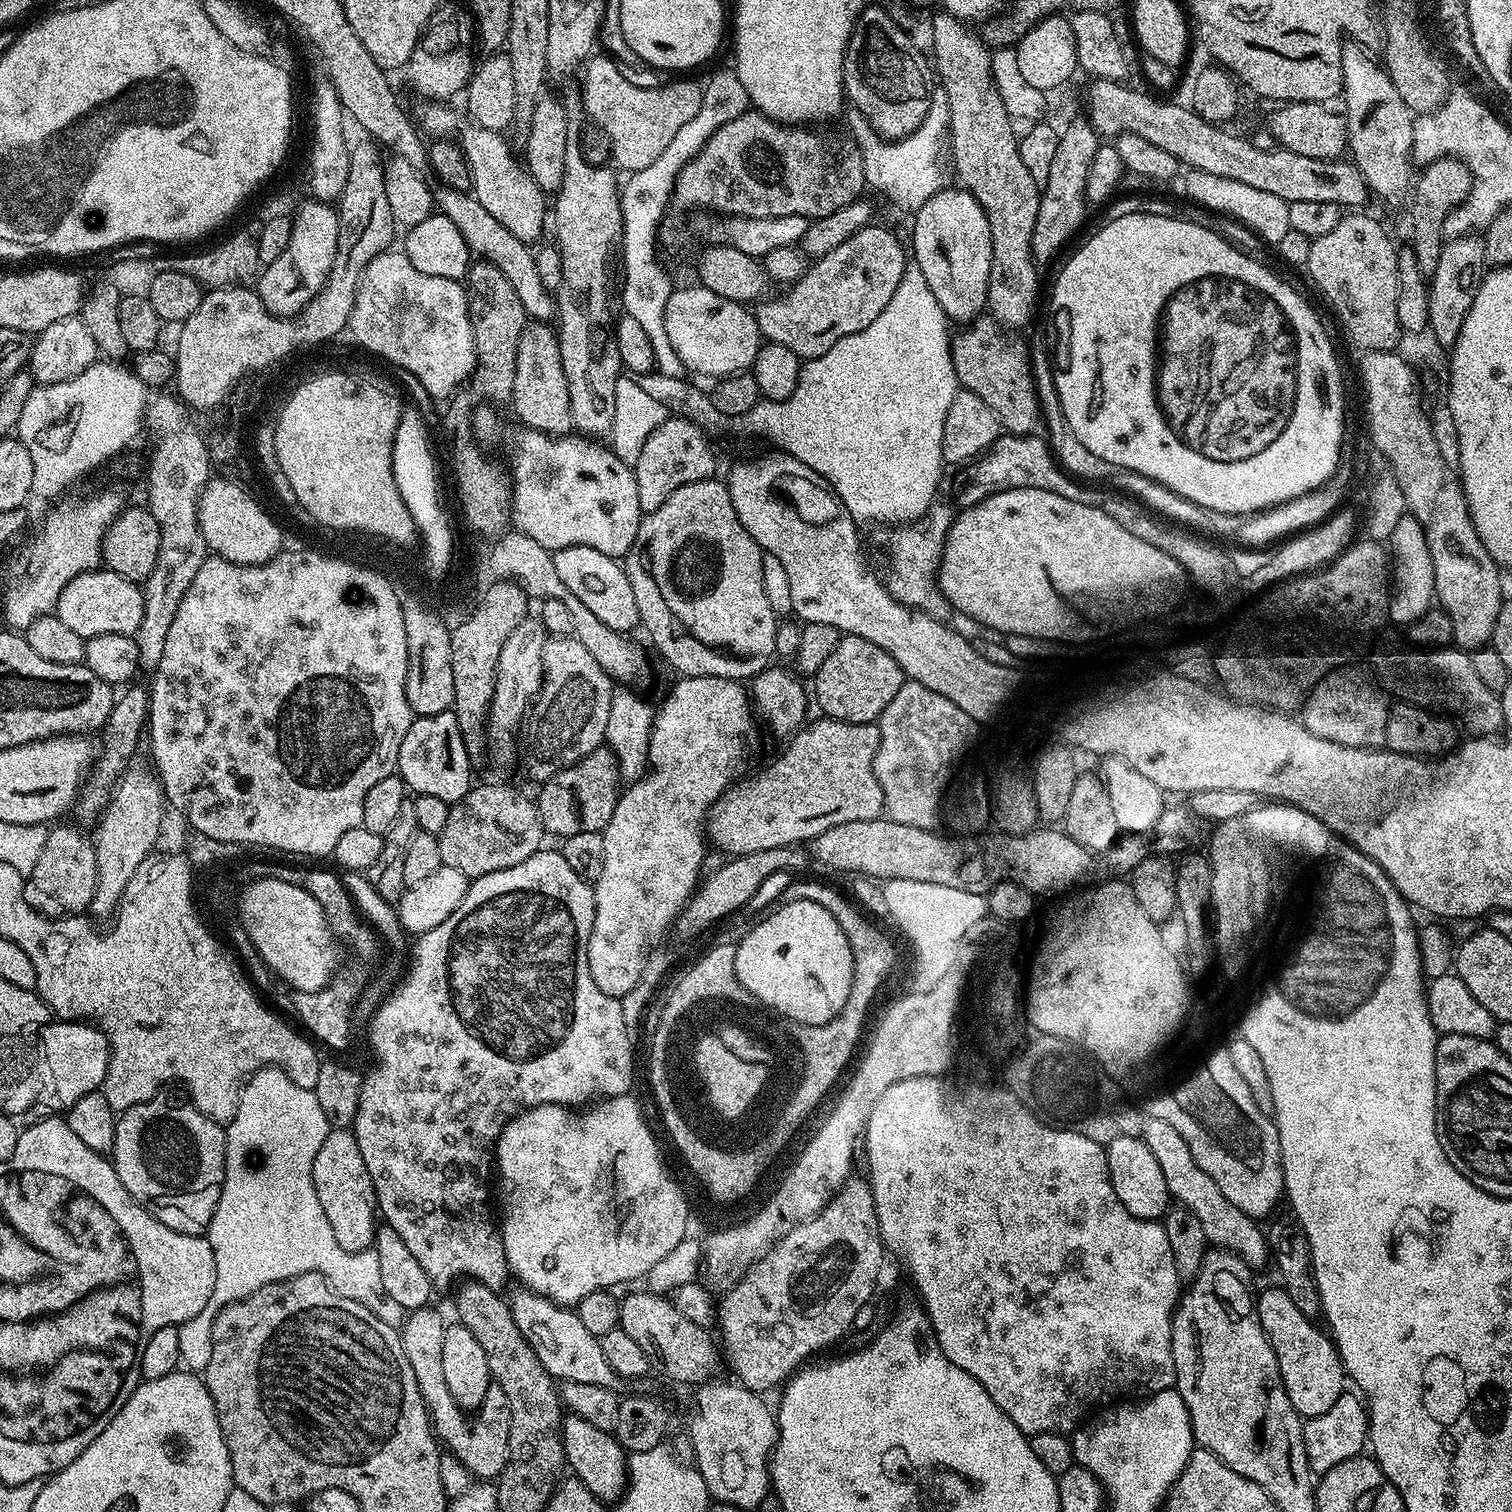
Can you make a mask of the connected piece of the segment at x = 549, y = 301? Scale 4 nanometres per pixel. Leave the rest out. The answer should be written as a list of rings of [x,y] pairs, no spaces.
[[[440,186],[433,193],[435,207],[441,215],[450,218],[454,226],[466,240],[469,251],[480,257],[489,260],[497,265],[502,274],[505,274],[514,290],[518,293],[518,298],[522,300],[525,315],[533,321],[539,323],[549,323],[555,319],[558,312],[558,304],[551,291],[547,291],[540,278],[538,263],[535,255],[531,254],[531,248],[525,241],[520,240],[506,230],[496,218],[491,217],[482,204],[471,193],[463,189]]]

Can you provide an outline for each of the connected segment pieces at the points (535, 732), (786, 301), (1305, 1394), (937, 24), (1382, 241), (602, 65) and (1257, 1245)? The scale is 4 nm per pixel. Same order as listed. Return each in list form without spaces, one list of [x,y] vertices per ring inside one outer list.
[[[549,635],[542,650],[544,677],[528,709],[524,723],[518,729],[518,760],[535,782],[543,782],[562,769],[577,764],[604,744],[606,718],[614,681],[594,662],[590,650],[573,635]]]
[[[869,226],[850,234],[850,238],[834,246],[834,250],[830,250],[825,256],[815,257],[807,265],[805,272],[783,289],[785,292],[781,296],[776,296],[773,300],[761,299],[755,305],[758,330],[767,343],[794,350],[801,361],[813,360],[826,354],[826,350],[830,350],[830,346],[834,346],[834,342],[842,337],[856,334],[858,330],[866,330],[866,326],[870,326],[870,322],[874,322],[874,318],[878,318],[878,314],[886,310],[886,302],[890,302],[894,290],[898,288],[898,282],[902,280],[906,267],[906,248],[905,245],[904,248],[900,245],[899,238],[888,229],[876,227]]]
[[[1279,1286],[1266,1289],[1261,1296],[1259,1293],[1255,1297],[1255,1302],[1256,1312],[1260,1315],[1262,1322],[1262,1330],[1278,1358],[1278,1370],[1282,1374],[1284,1389],[1294,1410],[1301,1418],[1326,1414],[1326,1410],[1330,1410],[1330,1406],[1334,1406],[1334,1402],[1338,1402],[1340,1395],[1346,1391],[1344,1363],[1340,1360],[1340,1351],[1336,1349],[1331,1335],[1323,1327],[1320,1329],[1313,1317],[1302,1314],[1302,1310],[1298,1310],[1298,1306],[1294,1306],[1290,1294],[1286,1294],[1284,1289]]]
[[[943,10],[937,12],[937,16],[932,20],[933,53],[931,52],[931,55],[934,57],[934,72],[938,77],[939,87],[948,96],[950,164],[952,162],[956,167],[956,176],[960,179],[957,180],[959,187],[980,203],[990,222],[992,257],[986,308],[991,319],[997,324],[1008,330],[1017,330],[1016,328],[1031,322],[1032,311],[1036,308],[1036,295],[1040,292],[1040,280],[1036,277],[1038,265],[1032,258],[1032,235],[1042,188],[1034,182],[1034,178],[1030,178],[1026,165],[1022,162],[1017,133],[1012,133],[1013,121],[1009,117],[1006,106],[1003,105],[992,77],[992,52],[989,45],[978,36],[976,38],[965,21],[954,18]]]
[[[1360,214],[1341,215],[1338,226],[1330,234],[1312,241],[1306,273],[1316,283],[1316,288],[1328,299],[1330,307],[1336,311],[1342,327],[1348,336],[1364,352],[1390,352],[1397,347],[1402,329],[1398,320],[1398,262],[1397,245],[1392,245],[1388,232],[1372,216]]]
[[[607,54],[593,55],[583,65],[583,72],[584,81],[578,84],[583,115],[604,127],[612,156],[616,159],[615,167],[625,168],[628,174],[646,170],[702,106],[704,90],[699,83],[676,78],[673,84],[664,84],[661,88],[639,88],[623,76],[621,65]]]
[[[1149,1119],[1145,1123],[1142,1138],[1146,1146],[1150,1146],[1158,1167],[1162,1169],[1162,1174],[1166,1174],[1169,1197],[1179,1207],[1190,1210],[1190,1214],[1194,1214],[1198,1222],[1202,1222],[1202,1230],[1206,1234],[1209,1245],[1236,1253],[1240,1260],[1246,1262],[1253,1270],[1259,1270],[1264,1263],[1269,1263],[1270,1249],[1262,1228],[1260,1232],[1261,1225],[1251,1216],[1242,1214],[1242,1210],[1238,1210],[1238,1206],[1231,1204],[1226,1194],[1222,1194],[1222,1190],[1214,1186],[1214,1178],[1210,1178],[1210,1174],[1206,1174],[1198,1166],[1198,1162],[1194,1162],[1194,1154],[1190,1154],[1190,1146],[1186,1146],[1186,1138],[1182,1138],[1182,1134],[1174,1130],[1174,1126],[1161,1120]]]

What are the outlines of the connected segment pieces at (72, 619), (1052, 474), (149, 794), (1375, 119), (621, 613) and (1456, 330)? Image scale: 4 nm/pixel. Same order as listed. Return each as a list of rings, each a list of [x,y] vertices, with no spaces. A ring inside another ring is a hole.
[[[97,570],[80,574],[68,582],[56,603],[55,615],[74,634],[97,636],[98,634],[135,634],[142,622],[144,594],[141,585],[135,580],[127,580],[117,572]]]
[[[1002,434],[989,448],[981,452],[971,465],[968,477],[964,480],[964,489],[960,492],[960,504],[976,504],[992,492],[1001,492],[1007,488],[1037,488],[1074,498],[1074,502],[1101,505],[1106,496],[1092,496],[1092,486],[1073,478],[1060,467],[1054,459],[1054,453],[1047,439],[1039,440],[1036,434]]]
[[[133,762],[124,769],[124,775],[117,780],[116,787],[108,798],[108,805],[100,813],[95,825],[97,880],[87,911],[96,922],[108,922],[115,917],[122,894],[126,890],[126,882],[130,882],[140,863],[153,855],[155,848],[152,847],[155,846],[156,839],[160,836],[160,827],[164,824],[164,788],[155,771],[147,763],[144,764]]]
[[[1345,43],[1342,50],[1343,115],[1348,122],[1348,146],[1351,163],[1364,176],[1369,193],[1388,204],[1407,197],[1414,180],[1412,159],[1412,122],[1414,113],[1402,102],[1392,79],[1379,63],[1364,52],[1359,43]],[[1413,168],[1413,172],[1412,172]]]
[[[566,546],[552,552],[554,567],[558,569],[558,578],[562,578],[562,586],[592,611],[598,622],[610,626],[610,630],[631,633],[631,628],[641,623],[638,602],[634,598],[634,588],[625,575],[621,561],[615,556],[602,554],[602,550],[594,550],[590,546]]]
[[[1479,235],[1459,236],[1445,243],[1438,258],[1438,270],[1434,270],[1434,274],[1430,277],[1427,327],[1438,338],[1444,350],[1451,349],[1455,344],[1462,330],[1462,322],[1466,322],[1466,314],[1470,306],[1474,306],[1474,298],[1478,294],[1485,275],[1484,242]]]

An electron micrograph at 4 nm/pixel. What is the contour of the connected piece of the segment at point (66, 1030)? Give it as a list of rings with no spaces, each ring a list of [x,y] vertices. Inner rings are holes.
[[[50,1020],[39,1027],[40,1046],[44,1054],[43,1065],[52,1070],[58,1094],[72,1105],[79,1098],[97,1091],[108,1072],[111,1048],[103,1031],[97,1025],[79,1021]]]

